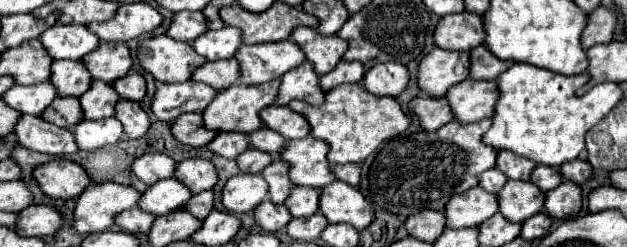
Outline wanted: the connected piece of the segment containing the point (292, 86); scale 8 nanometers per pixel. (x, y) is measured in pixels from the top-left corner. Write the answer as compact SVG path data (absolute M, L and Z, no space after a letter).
M304 61L294 71L288 71L282 77L276 105L288 105L292 99L302 99L310 105L322 105L326 93L320 87L320 75L314 71L310 61Z

